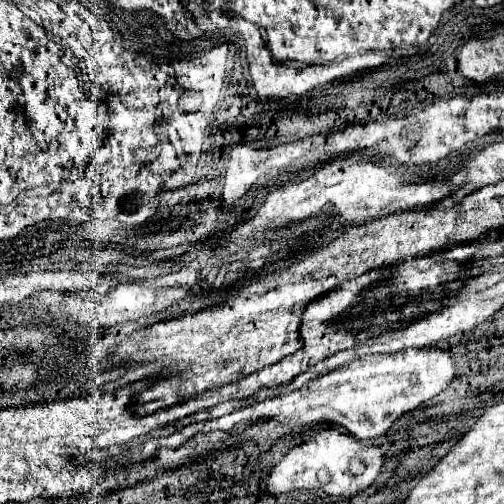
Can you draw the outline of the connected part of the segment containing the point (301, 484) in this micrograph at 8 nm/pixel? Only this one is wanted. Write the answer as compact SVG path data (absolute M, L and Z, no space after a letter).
M327 430L287 452L287 456L273 468L269 476L267 494L279 496L291 490L321 490L327 496L351 498L375 484L383 470L383 462L385 454L379 446L361 444L347 432Z

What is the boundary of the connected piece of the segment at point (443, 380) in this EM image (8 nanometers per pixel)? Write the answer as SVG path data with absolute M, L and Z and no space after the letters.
M405 348L395 354L359 356L351 364L336 368L328 375L331 373L336 375L331 378L329 388L307 388L287 394L283 398L283 408L273 420L307 422L321 418L347 428L355 438L377 438L385 434L397 418L447 390L455 376L455 360L445 350Z

